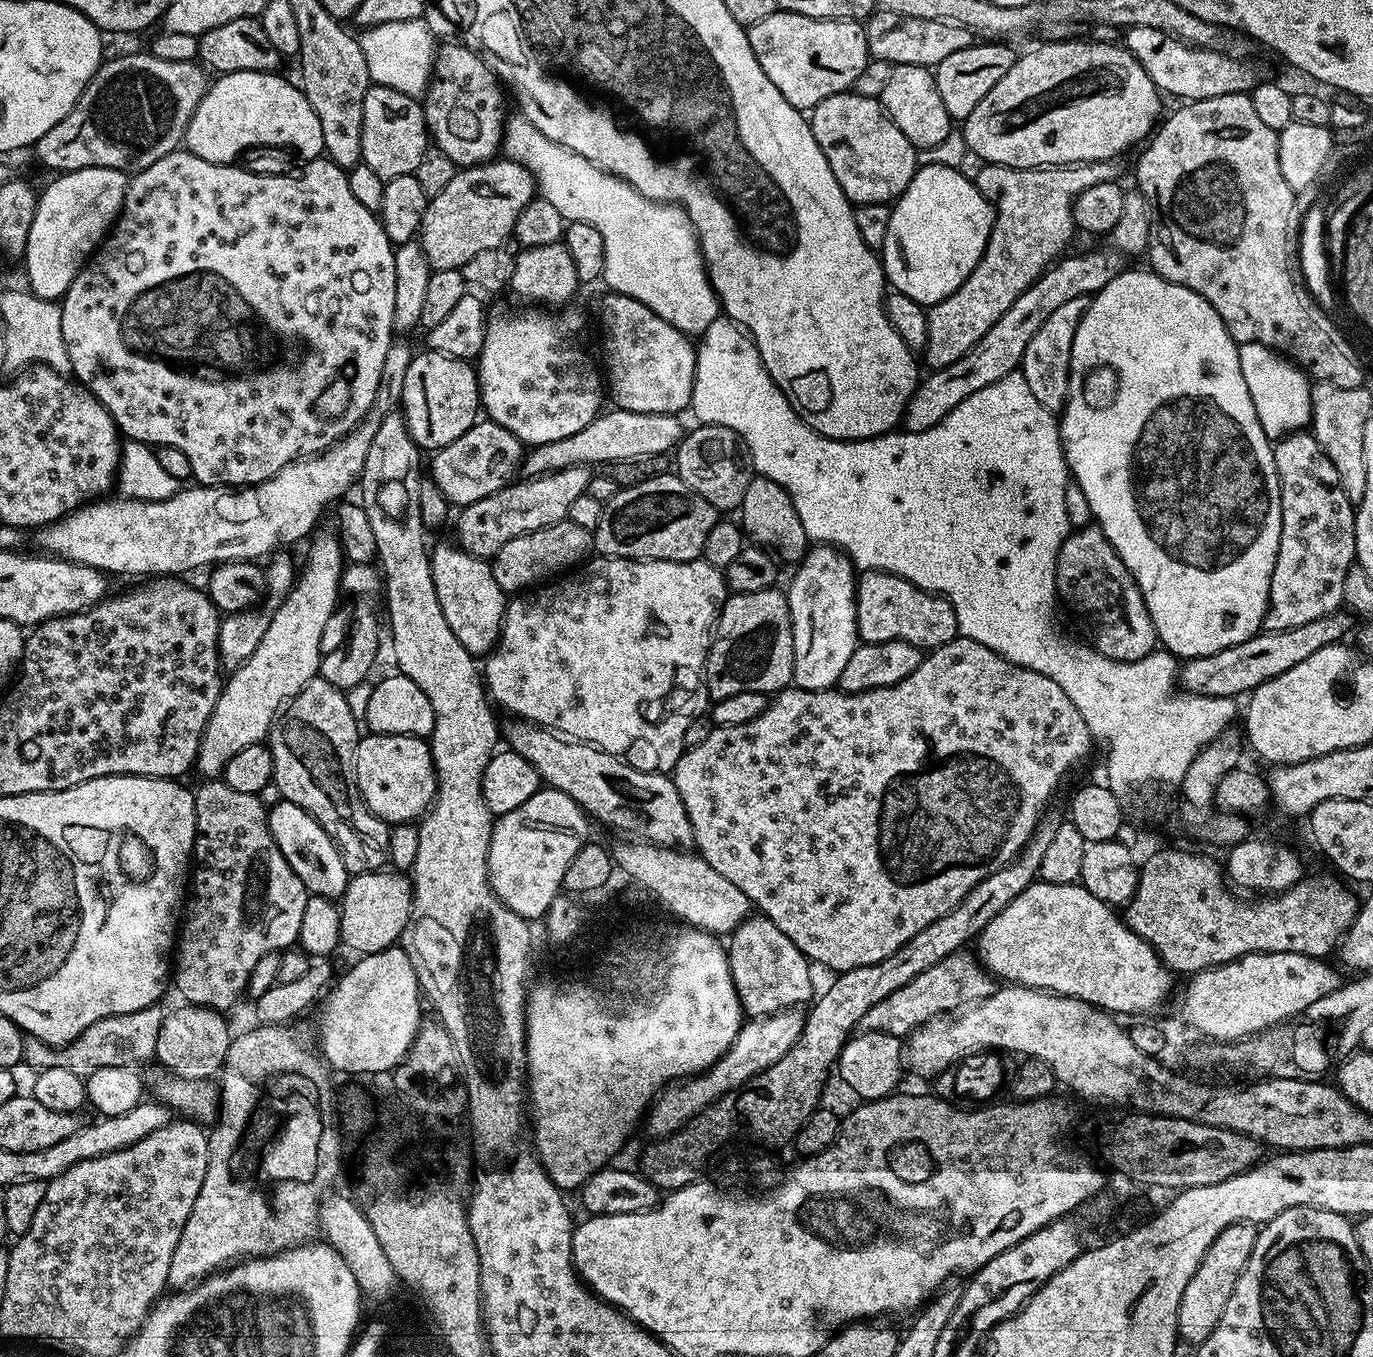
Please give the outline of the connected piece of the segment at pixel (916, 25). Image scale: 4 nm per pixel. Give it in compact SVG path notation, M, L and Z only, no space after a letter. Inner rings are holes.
M896 18L893 24L867 25L868 50L875 59L885 60L892 65L909 64L932 68L940 64L950 54L958 54L958 50L966 50L974 43L974 34L969 28L961 24L954 24L947 20L927 20L926 18Z

